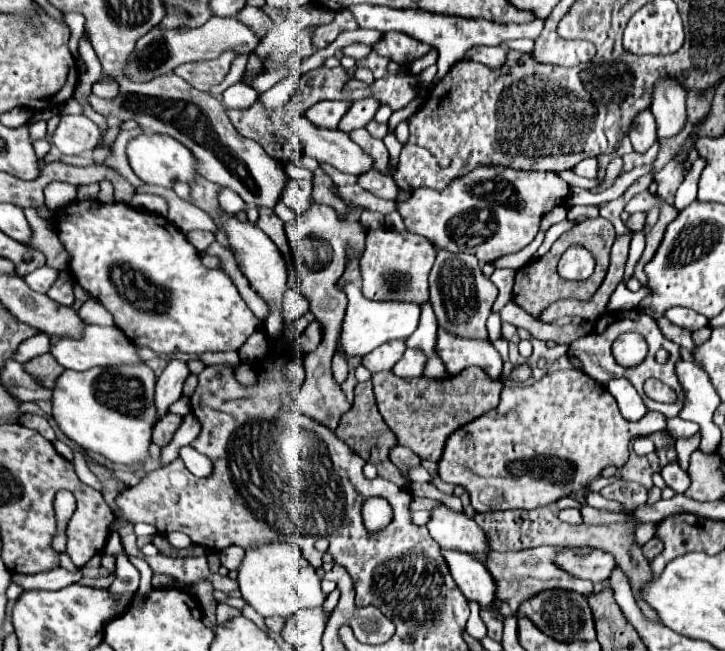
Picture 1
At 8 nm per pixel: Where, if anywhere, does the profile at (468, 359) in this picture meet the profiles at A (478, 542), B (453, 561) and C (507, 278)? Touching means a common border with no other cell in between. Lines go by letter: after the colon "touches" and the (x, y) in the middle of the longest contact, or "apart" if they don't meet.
A: apart
B: apart
C: apart

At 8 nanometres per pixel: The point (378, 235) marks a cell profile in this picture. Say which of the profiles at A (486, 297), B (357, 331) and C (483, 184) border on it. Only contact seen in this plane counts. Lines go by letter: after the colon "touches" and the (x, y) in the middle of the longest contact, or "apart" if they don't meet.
A: touches (428, 275)
B: touches (386, 300)
C: touches (424, 236)

